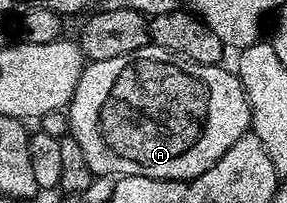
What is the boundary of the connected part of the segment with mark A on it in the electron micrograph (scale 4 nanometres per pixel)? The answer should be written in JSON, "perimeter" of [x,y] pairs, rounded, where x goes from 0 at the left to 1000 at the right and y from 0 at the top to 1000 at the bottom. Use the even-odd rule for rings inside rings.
{"perimeter":[[[523,207],[491,246],[463,246],[463,266],[422,266],[422,286],[314,300],[289,340],[268,404],[268,443],[230,537],[233,576],[247,591],[240,665],[268,700],[268,719],[282,719],[282,744],[296,754],[296,798],[310,798],[310,837],[345,877],[495,877],[627,897],[662,897],[714,857],[714,837],[742,823],[784,759],[784,739],[798,739],[798,719],[812,719],[812,700],[826,700],[843,670],[864,665],[875,631],[871,512],[843,409],[801,330],[798,340],[777,330],[763,315],[679,315],[669,296],[606,276],[589,246],[551,236],[544,217]]]}

